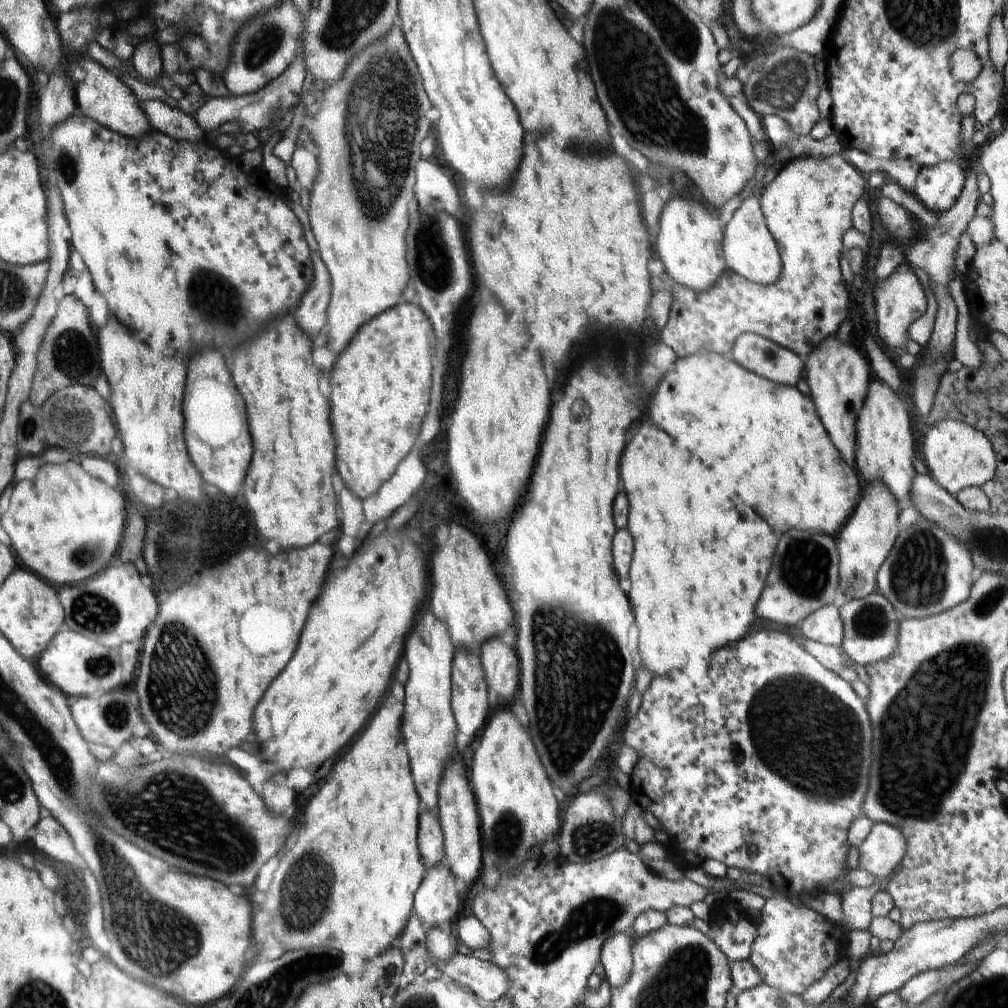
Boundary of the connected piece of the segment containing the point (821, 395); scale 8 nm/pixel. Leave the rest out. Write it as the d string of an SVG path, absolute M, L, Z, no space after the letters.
M836 335L826 337L808 354L805 361L804 379L809 384L811 399L817 413L828 430L834 446L843 459L855 471L855 422L867 395L870 380L870 362L850 342Z

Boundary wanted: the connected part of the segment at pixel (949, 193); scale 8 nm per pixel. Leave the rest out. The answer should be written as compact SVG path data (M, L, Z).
M946 161L933 167L922 167L912 194L936 215L945 213L962 194L965 183L962 165Z

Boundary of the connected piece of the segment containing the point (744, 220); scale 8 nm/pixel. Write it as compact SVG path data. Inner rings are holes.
M758 194L744 199L732 219L726 224L721 244L727 268L747 278L751 284L771 285L782 270L781 256L772 234L768 230Z

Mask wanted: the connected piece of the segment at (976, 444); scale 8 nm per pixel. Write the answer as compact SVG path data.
M946 418L927 429L924 436L924 460L931 477L948 494L955 497L962 489L981 487L992 480L996 472L996 457L990 441L964 421Z

